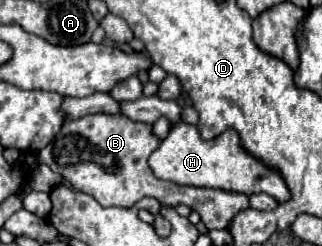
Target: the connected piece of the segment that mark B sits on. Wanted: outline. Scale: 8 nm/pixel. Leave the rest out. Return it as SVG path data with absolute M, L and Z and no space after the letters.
M90 114L76 120L66 120L56 138L38 152L38 162L46 164L52 172L62 174L76 190L90 194L102 206L134 206L144 196L154 196L164 206L186 204L196 210L208 230L226 228L236 212L248 208L248 196L226 190L180 186L176 182L158 180L150 166L148 156L160 146L160 138L152 134L152 126L132 122L122 114Z

